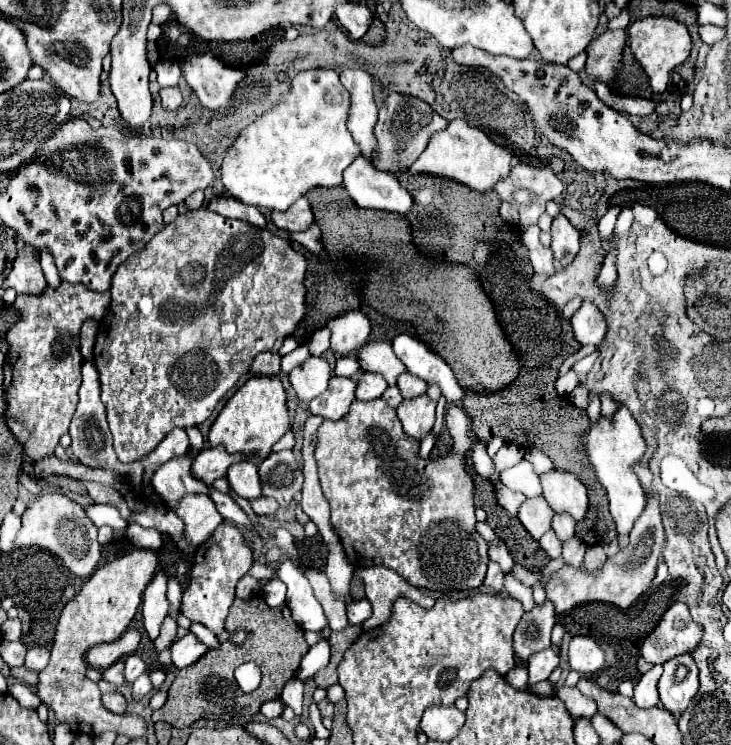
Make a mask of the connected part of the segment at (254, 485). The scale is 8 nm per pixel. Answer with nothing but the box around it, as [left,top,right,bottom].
[226,461,262,501]

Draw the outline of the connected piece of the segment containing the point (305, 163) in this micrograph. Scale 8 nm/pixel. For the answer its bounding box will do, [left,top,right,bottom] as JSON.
[220,71,360,211]

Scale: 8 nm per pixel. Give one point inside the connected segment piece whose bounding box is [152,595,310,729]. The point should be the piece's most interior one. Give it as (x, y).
(206, 690)

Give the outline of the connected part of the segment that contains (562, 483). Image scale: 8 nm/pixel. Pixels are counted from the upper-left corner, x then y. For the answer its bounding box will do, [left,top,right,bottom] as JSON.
[540,471,588,523]

